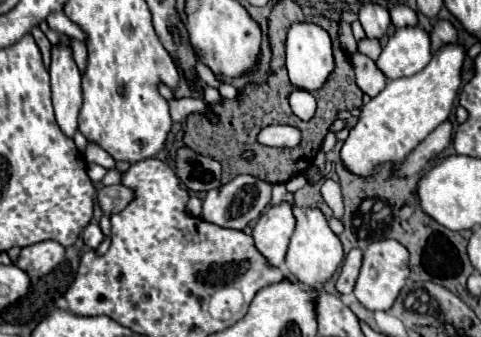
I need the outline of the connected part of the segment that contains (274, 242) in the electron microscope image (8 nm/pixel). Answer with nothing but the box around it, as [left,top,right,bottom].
[252,202,294,266]

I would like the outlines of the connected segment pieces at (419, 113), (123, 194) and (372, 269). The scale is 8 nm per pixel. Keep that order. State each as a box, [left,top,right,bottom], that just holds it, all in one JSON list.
[[340,44,464,178],[98,184,134,216],[354,240,410,312]]

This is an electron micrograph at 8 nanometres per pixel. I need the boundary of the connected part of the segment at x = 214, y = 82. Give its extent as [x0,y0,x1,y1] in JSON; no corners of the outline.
[196,62,220,88]

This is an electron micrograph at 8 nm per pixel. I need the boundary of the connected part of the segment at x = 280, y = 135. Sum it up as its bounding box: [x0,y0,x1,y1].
[258,126,300,148]

